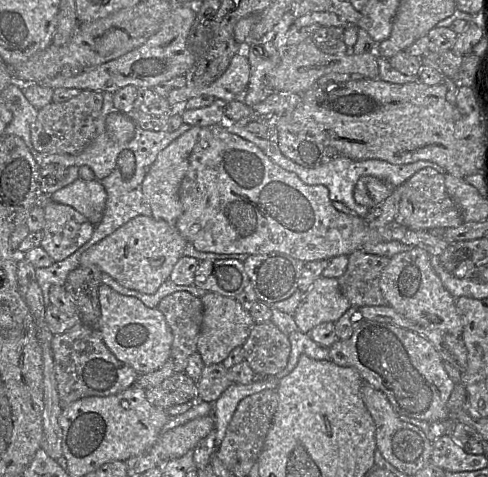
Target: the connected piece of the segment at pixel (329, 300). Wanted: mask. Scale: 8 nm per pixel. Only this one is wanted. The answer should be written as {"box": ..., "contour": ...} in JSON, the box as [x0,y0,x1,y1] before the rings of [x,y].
{"box":[293,278,352,333],"contour":[[[317,278],[293,314],[298,329],[304,333],[323,322],[335,323],[352,305],[341,293],[336,278]]]}

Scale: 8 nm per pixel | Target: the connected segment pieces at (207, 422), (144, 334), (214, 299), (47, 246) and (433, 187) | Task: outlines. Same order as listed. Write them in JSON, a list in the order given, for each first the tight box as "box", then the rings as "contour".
[{"box":[153,412,215,461],"contour":[[[212,412],[162,433],[153,448],[156,448],[161,461],[179,458],[189,450],[194,450],[214,428],[215,419]]]},{"box":[98,283,173,375],"contour":[[[101,283],[98,288],[101,315],[98,322],[104,343],[115,357],[126,365],[131,366],[139,375],[158,370],[167,361],[171,353],[173,334],[166,322],[165,316],[158,308],[149,308],[138,298],[125,296]]]},{"box":[197,292,256,366],"contour":[[[207,292],[201,297],[201,301],[203,304],[203,322],[197,341],[197,352],[206,366],[220,364],[234,348],[244,344],[256,323],[249,311],[235,298]]]},{"box":[40,201,95,262],"contour":[[[52,201],[43,209],[40,247],[54,262],[64,260],[92,237],[95,225],[71,206]]]},{"box":[394,168,464,230],"contour":[[[424,168],[396,187],[400,204],[394,223],[413,230],[445,230],[460,226],[464,221],[459,207],[447,193],[444,175],[432,168]]]}]

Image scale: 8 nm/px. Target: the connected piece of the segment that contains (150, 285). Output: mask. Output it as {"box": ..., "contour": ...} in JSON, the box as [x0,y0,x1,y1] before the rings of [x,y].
{"box":[79,215,187,294],"contour":[[[139,215],[86,250],[80,257],[79,266],[97,266],[125,288],[154,294],[169,280],[187,244],[176,226],[152,216]]]}

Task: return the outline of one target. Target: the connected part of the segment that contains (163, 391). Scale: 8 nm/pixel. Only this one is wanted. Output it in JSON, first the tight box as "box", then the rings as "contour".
{"box":[145,372,198,410],"contour":[[[183,372],[176,373],[159,385],[147,389],[145,396],[153,406],[168,410],[174,405],[198,398],[198,389],[196,382]]]}

